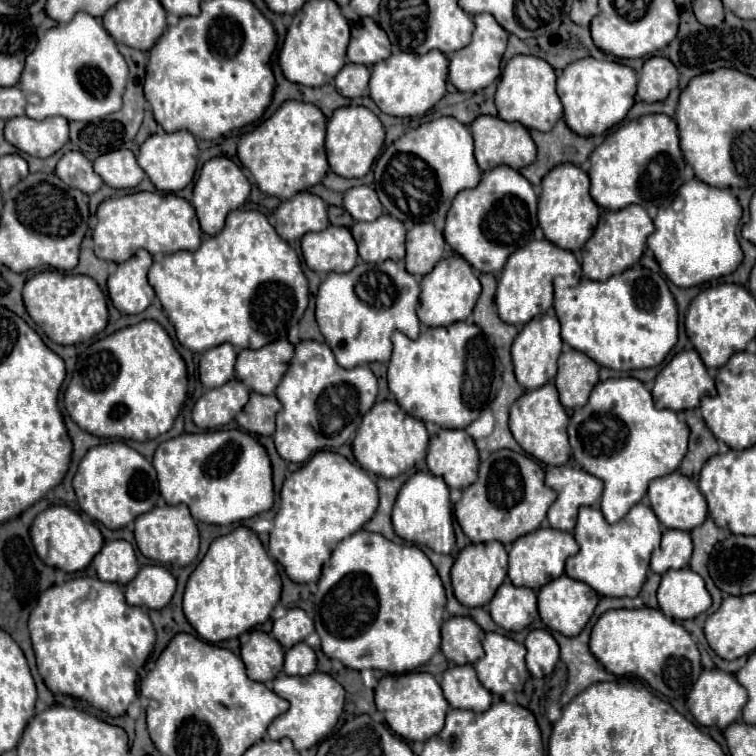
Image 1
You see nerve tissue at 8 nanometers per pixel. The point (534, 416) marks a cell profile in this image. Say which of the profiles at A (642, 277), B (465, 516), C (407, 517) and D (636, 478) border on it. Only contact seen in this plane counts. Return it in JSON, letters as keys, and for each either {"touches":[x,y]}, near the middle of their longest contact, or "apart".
{"A":"apart","B":{"touches":[534,458]},"C":"apart","D":{"touches":[568,437]}}

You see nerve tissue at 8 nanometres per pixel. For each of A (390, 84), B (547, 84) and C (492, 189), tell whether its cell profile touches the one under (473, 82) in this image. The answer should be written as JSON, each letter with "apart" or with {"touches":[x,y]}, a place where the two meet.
{"A":{"touches":[447,68]},"B":{"touches":[500,73]},"C":"apart"}

